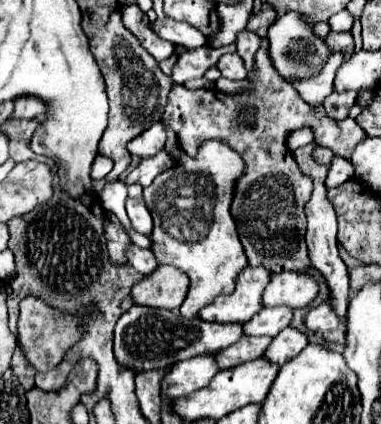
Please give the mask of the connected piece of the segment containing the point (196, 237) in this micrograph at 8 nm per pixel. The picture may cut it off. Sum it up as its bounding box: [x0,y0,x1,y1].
[144,140,248,318]

